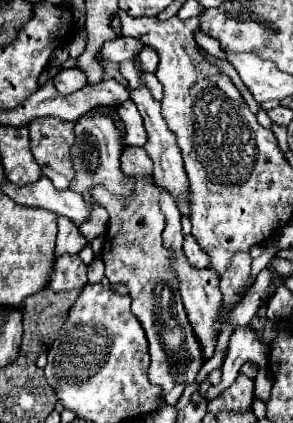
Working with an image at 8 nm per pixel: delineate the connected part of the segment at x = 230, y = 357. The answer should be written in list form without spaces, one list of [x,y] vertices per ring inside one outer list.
[[[239,327],[231,335],[231,341],[229,341],[229,353],[227,353],[227,359],[223,361],[223,367],[221,367],[223,377],[221,377],[219,383],[209,385],[209,389],[205,393],[205,399],[213,401],[227,387],[231,387],[231,383],[237,379],[239,369],[241,369],[243,363],[253,361],[253,363],[257,363],[261,368],[268,366],[268,350],[266,345],[258,341],[257,335],[251,329]]]

